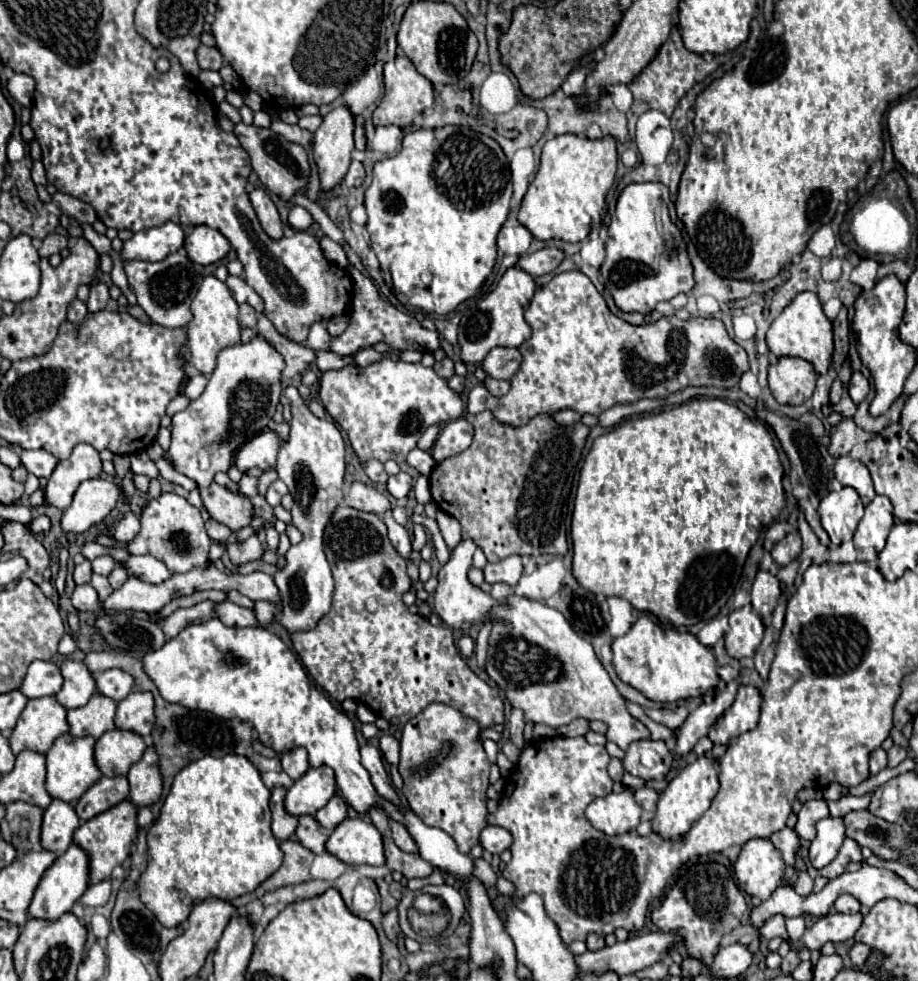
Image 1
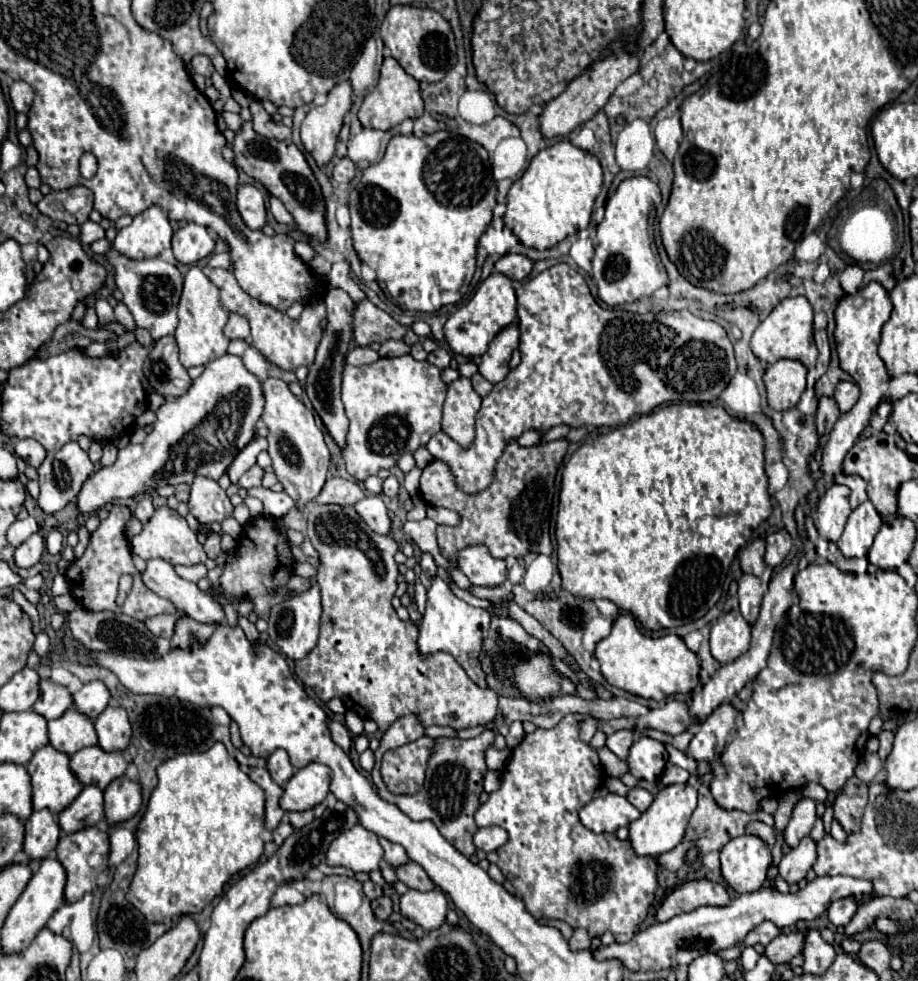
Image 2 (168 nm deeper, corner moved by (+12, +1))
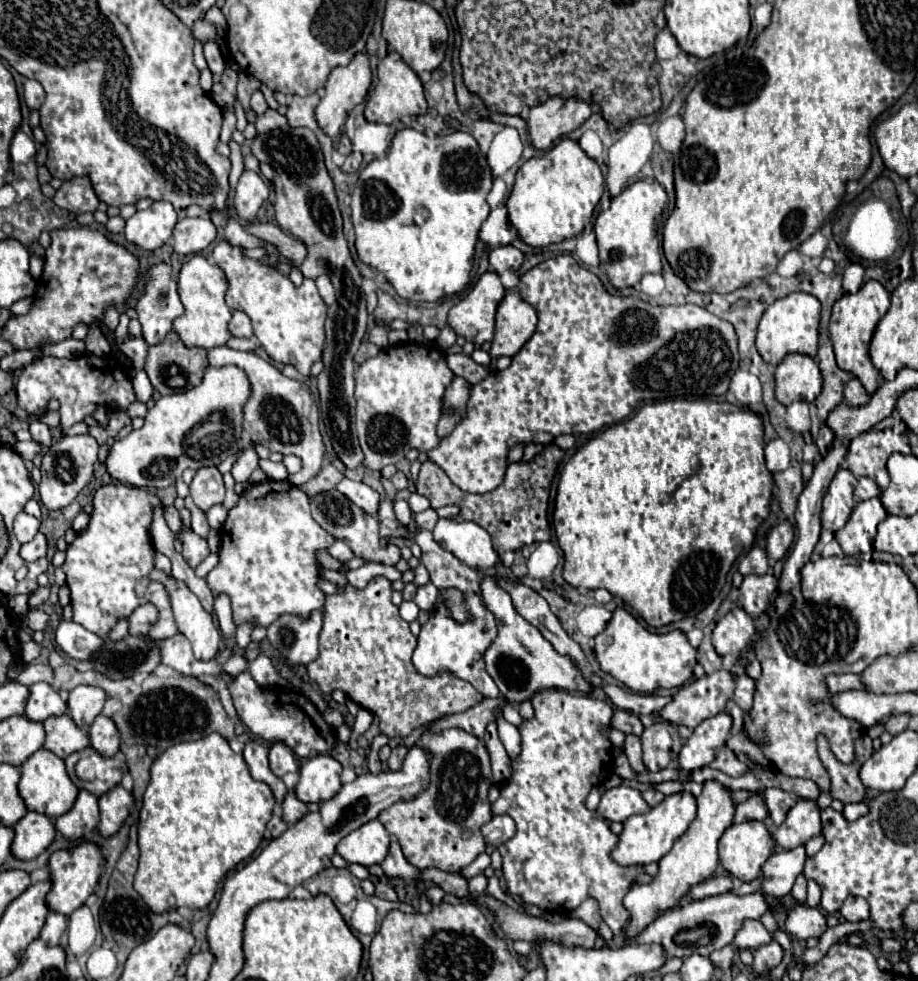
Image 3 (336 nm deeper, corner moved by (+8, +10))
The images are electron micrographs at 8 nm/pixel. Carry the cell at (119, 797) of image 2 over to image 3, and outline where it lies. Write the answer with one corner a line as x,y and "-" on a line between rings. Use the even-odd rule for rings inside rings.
116,785
112,791
108,791
98,799
98,807
100,807
98,831
102,837
112,837
118,833
124,819
128,817
128,807
132,803
134,803
132,793
124,791
122,785

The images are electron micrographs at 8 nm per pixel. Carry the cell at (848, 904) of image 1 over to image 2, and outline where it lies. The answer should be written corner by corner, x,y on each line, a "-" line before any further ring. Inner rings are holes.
842,898
842,900
834,900
828,908
828,918
834,926
846,926
852,916
856,914
856,900
854,898

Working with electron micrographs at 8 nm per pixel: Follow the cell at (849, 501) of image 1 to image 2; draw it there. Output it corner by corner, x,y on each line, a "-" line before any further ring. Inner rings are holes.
832,484
818,500
816,510
812,512
818,534
826,540
836,542
844,530
844,524
852,512
848,504
850,490
842,484

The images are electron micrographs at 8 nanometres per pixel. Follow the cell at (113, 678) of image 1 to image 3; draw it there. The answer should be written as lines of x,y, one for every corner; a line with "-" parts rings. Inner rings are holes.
80,685
68,693
68,715
78,727
84,727
84,731
90,729
92,721
102,713
106,695
98,687

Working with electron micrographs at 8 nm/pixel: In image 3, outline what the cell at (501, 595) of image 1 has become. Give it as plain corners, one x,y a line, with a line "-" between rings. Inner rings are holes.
426,509
416,515
416,523
420,529
432,529
436,525
436,521
438,521
438,515
434,509

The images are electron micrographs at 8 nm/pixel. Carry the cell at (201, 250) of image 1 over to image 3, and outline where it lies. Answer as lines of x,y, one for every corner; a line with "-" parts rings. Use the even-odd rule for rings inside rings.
184,217
176,223
172,247
180,255
196,255
216,239
216,227
210,219

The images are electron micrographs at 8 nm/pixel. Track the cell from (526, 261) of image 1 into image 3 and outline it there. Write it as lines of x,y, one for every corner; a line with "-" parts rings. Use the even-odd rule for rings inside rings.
506,245
506,247
496,247
490,251
490,257
488,257
488,263
492,267
492,271
496,271
498,275
512,269
512,271
518,271
520,265
524,261
524,253
518,251
516,247
512,245

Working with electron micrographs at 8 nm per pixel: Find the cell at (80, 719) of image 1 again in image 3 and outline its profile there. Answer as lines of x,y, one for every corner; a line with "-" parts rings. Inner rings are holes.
68,715
46,719
44,731
46,731
44,749
52,751
60,759
66,759
68,755
72,755
76,751
82,751
84,747
90,745
90,739
88,739
86,731
76,727
74,721

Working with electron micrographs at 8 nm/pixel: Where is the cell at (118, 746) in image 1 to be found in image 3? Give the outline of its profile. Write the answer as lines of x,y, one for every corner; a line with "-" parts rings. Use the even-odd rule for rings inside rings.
92,747
72,753
64,761
72,783
76,783
78,789
86,789
96,797
102,797
112,787
116,787
122,775
128,771
124,761
118,761
114,757
102,757

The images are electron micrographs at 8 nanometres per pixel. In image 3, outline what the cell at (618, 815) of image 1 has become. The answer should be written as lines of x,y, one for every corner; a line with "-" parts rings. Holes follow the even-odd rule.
618,785
614,789
608,789
602,795
598,813
608,821
626,821
628,817
638,815
638,813
646,813
648,809
650,807
638,789

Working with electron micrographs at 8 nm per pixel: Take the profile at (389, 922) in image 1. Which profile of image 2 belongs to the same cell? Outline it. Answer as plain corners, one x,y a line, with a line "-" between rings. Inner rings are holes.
386,896
376,898
376,900
372,900
372,910
378,920
388,920
388,916
392,914
392,900

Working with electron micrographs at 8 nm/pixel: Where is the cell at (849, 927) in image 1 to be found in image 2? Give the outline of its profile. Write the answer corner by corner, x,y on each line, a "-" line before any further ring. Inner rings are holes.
794,930
794,932
788,932
788,934
778,934
766,946
766,952
764,954
774,964
786,964
794,956
802,954
802,950
804,950
804,936
806,936
806,930

